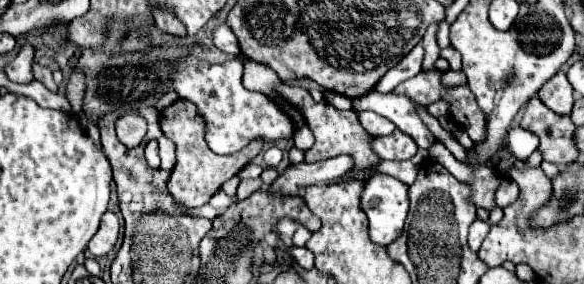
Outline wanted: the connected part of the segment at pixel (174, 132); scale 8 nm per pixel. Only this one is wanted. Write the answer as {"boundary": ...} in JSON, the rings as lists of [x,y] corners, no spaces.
{"boundary":[[[178,100],[172,106],[168,106],[160,114],[160,126],[164,136],[176,144],[176,166],[168,180],[168,192],[172,194],[176,202],[190,208],[206,204],[228,178],[236,176],[238,170],[246,166],[262,150],[260,140],[254,140],[248,148],[236,154],[228,154],[228,156],[214,154],[204,140],[204,120],[200,118],[200,112],[196,110],[196,106],[188,100]]]}

